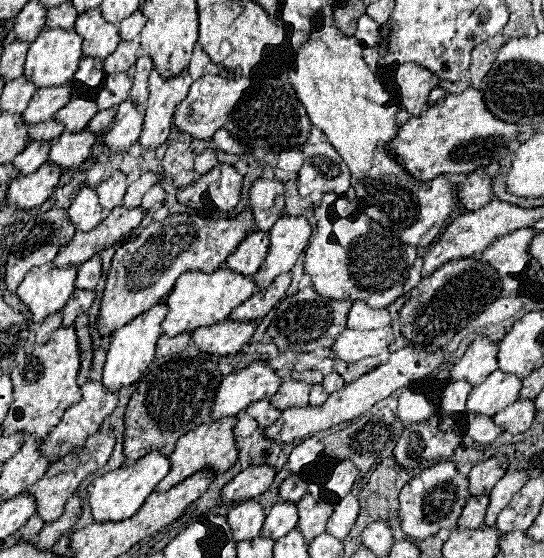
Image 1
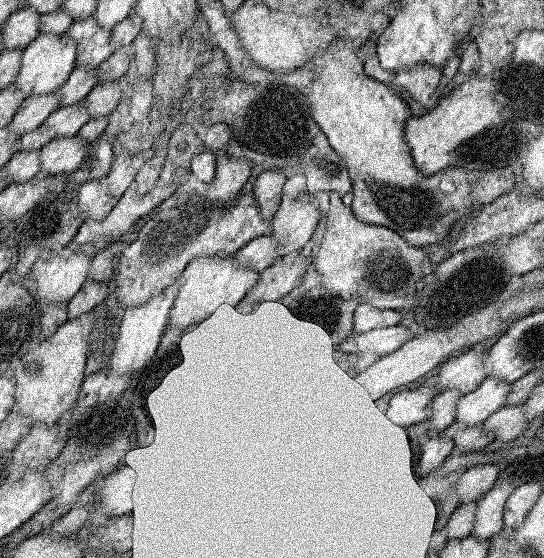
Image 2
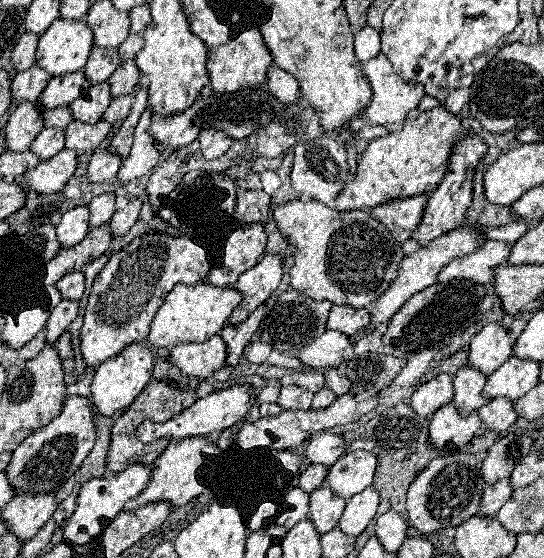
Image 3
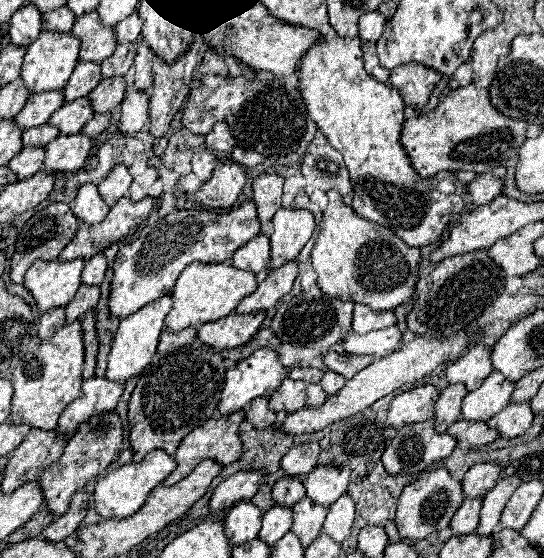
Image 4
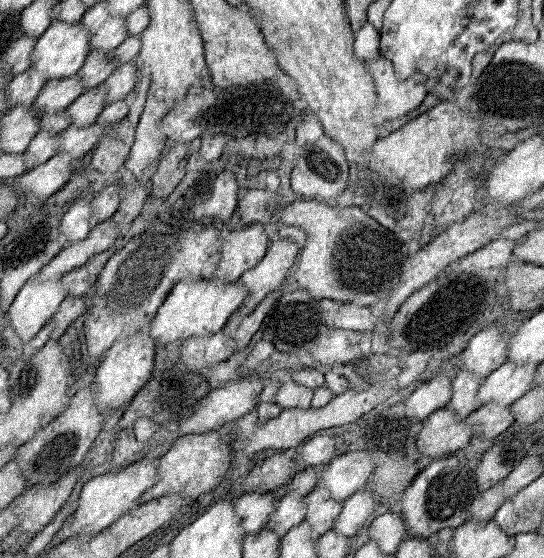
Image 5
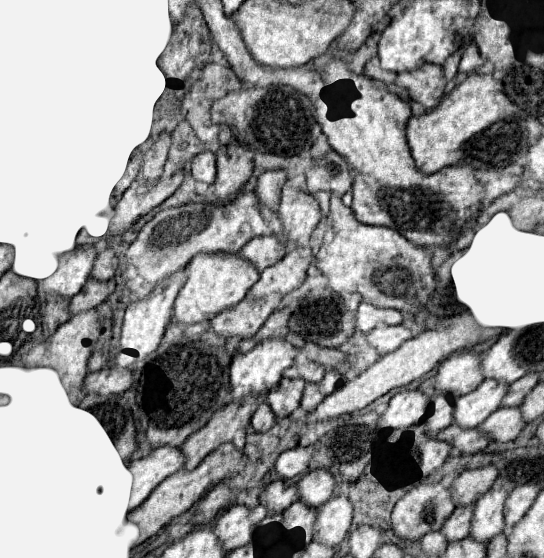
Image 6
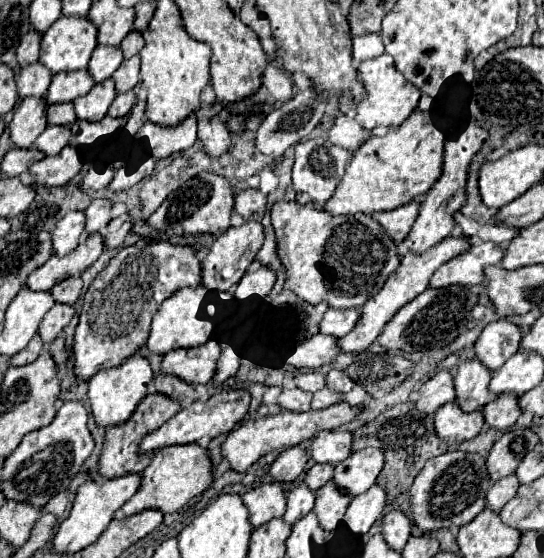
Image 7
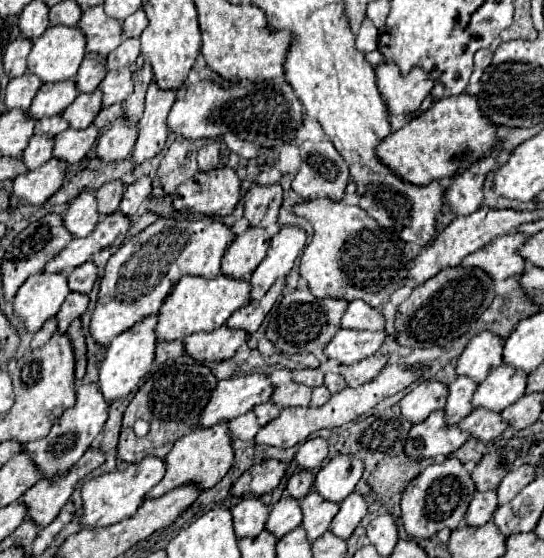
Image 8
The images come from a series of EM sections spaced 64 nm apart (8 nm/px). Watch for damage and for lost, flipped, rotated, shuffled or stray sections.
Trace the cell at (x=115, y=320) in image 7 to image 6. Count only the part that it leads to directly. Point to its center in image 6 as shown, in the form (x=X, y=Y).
(x=166, y=245)

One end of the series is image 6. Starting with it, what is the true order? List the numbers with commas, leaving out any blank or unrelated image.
6, 2, 4, 1, 8, 5, 3, 7

